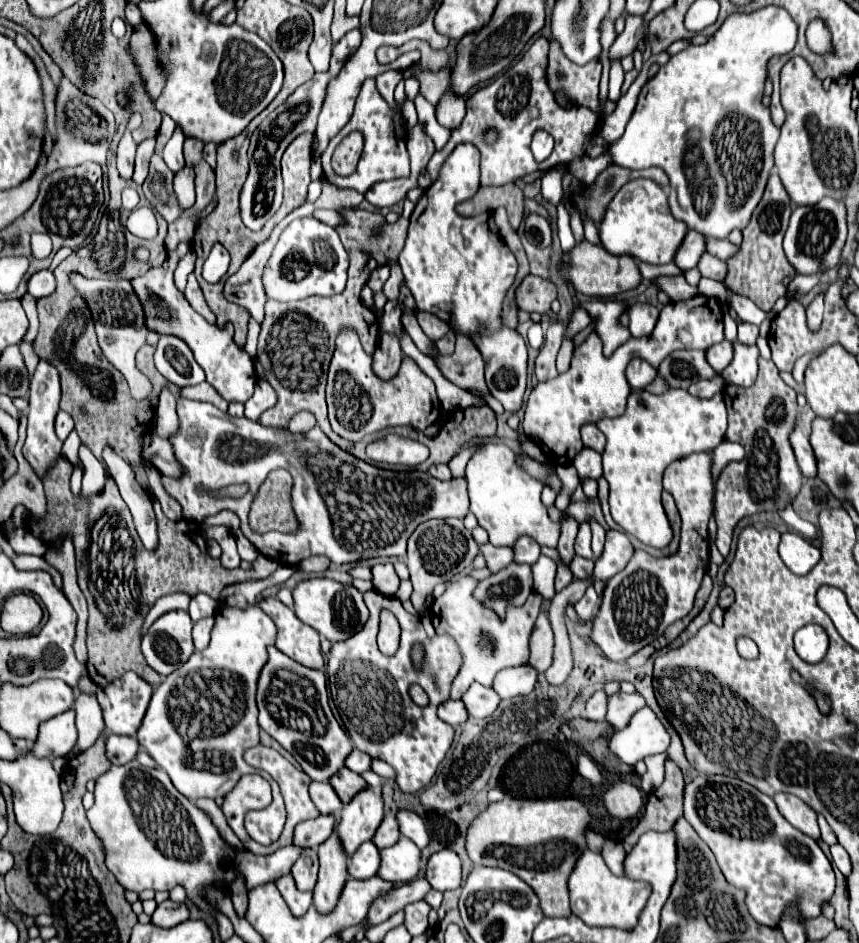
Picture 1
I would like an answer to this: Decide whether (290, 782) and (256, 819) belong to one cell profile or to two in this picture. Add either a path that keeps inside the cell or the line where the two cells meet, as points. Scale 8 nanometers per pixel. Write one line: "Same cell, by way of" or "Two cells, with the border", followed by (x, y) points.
Two cells, with the border (260, 772), (265, 771), (269, 773), (277, 781), (286, 806), (286, 824), (279, 839), (271, 845), (263, 845)

